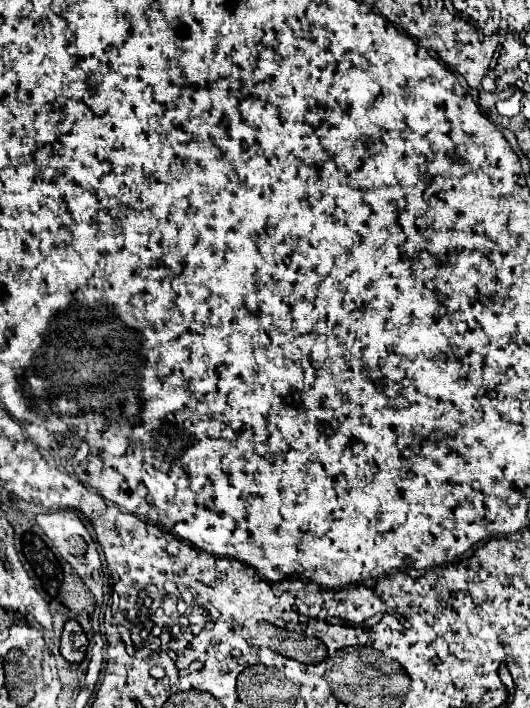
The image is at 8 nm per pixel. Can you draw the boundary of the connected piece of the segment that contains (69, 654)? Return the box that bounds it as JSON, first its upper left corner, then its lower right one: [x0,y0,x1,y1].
[60,620,88,664]

